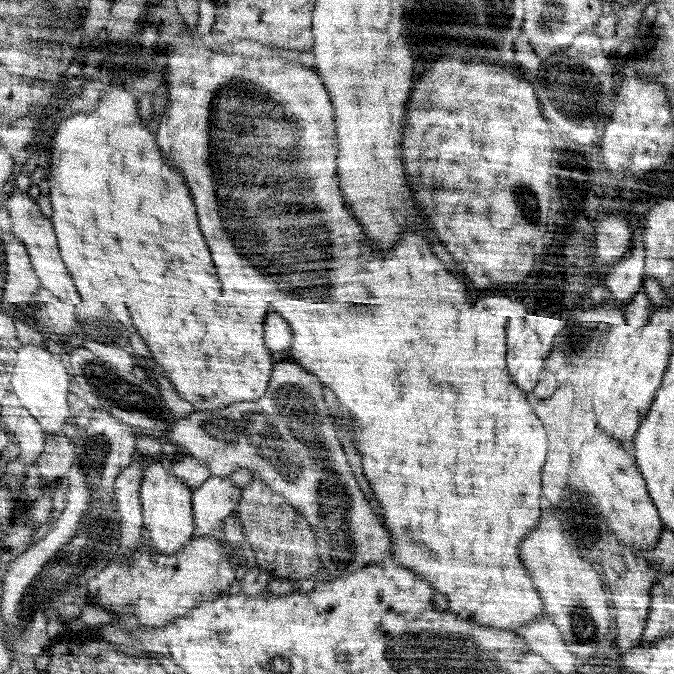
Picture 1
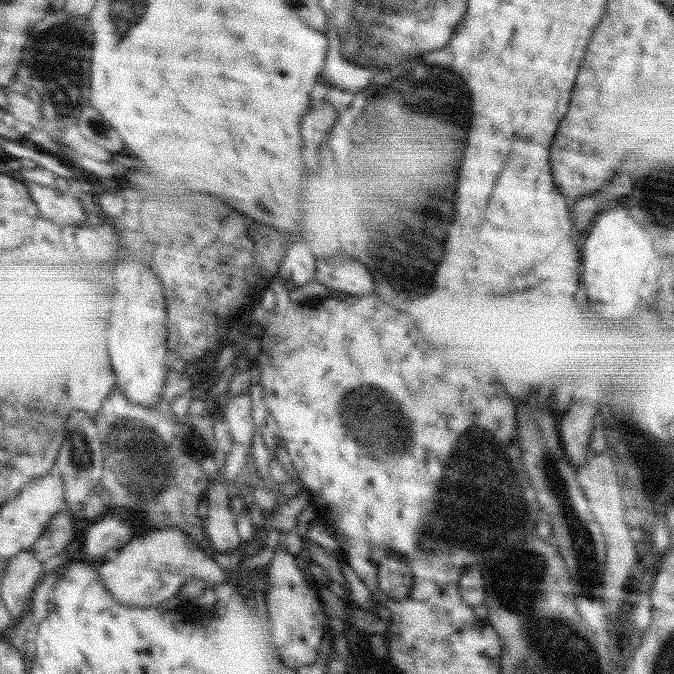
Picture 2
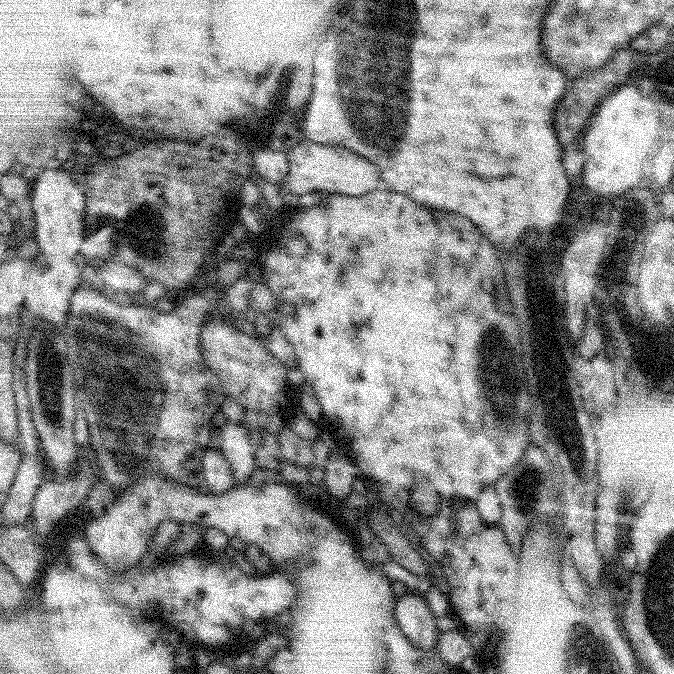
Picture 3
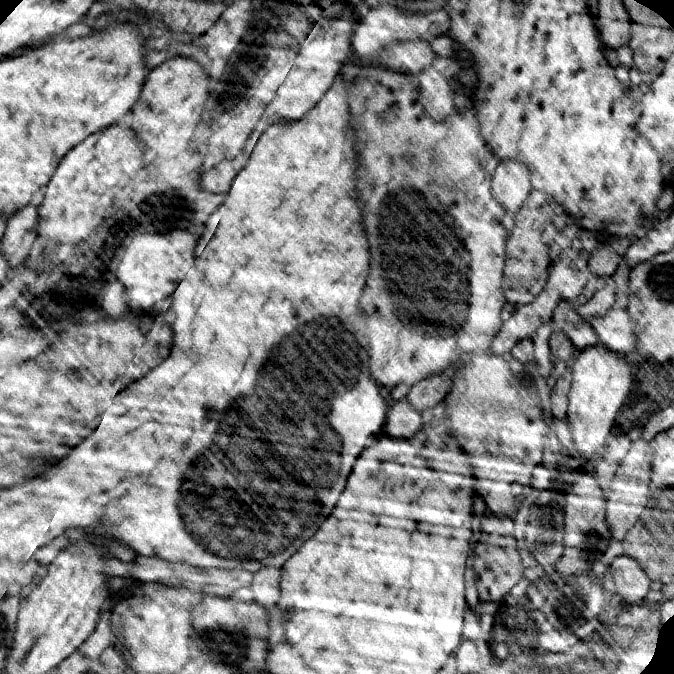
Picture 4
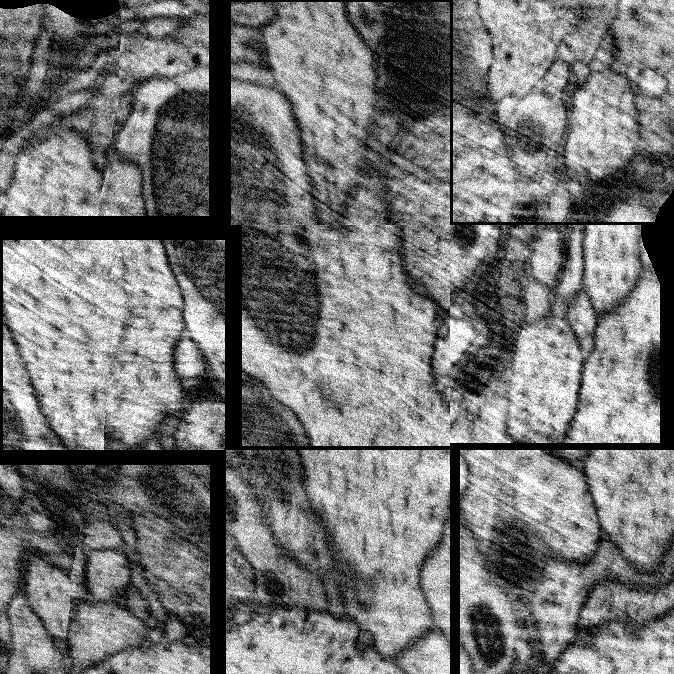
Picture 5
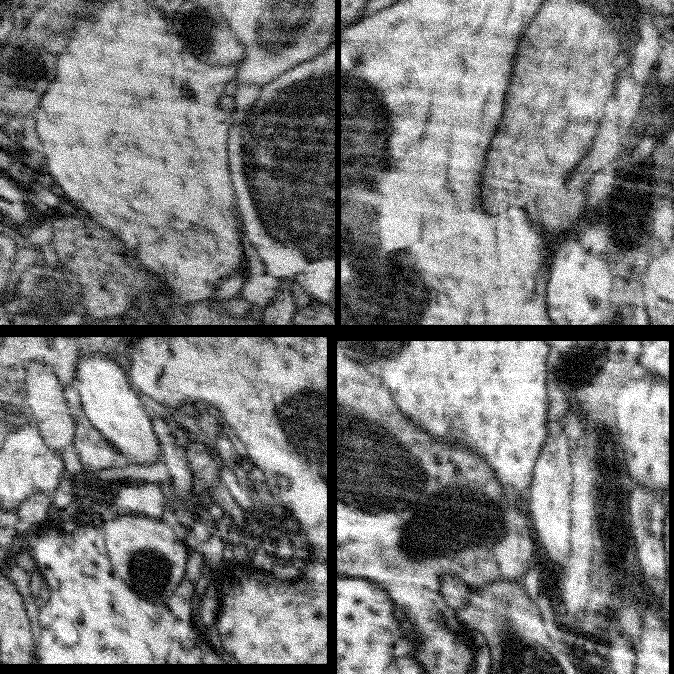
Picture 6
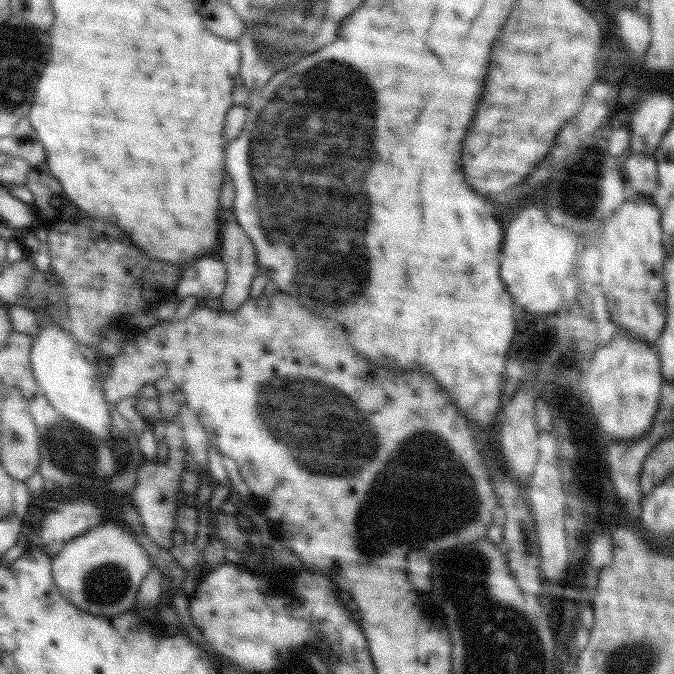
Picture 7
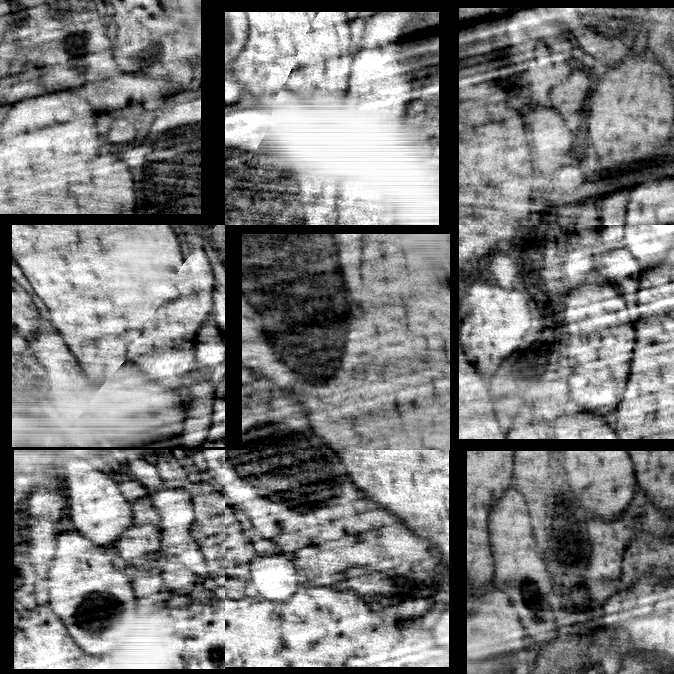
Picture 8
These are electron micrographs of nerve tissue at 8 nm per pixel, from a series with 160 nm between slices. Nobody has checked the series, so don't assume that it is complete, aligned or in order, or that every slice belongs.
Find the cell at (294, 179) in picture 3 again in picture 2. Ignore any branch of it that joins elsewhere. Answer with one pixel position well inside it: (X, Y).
(344, 273)

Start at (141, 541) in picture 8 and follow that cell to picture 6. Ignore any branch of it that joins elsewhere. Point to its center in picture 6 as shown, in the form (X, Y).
(146, 500)

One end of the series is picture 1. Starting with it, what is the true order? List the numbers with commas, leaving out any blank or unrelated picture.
1, 5, 8, 4, 6, 7, 2, 3

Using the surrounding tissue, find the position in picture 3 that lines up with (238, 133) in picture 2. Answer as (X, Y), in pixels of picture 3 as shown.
(214, 79)

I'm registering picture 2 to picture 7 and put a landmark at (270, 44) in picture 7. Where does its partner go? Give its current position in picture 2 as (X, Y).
(364, 39)

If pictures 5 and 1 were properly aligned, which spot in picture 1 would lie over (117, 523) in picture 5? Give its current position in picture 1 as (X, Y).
(222, 457)

